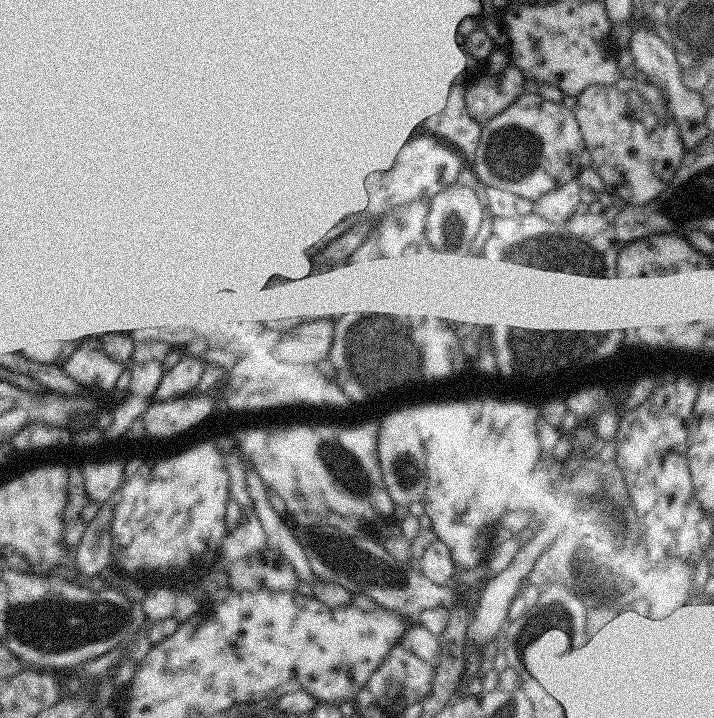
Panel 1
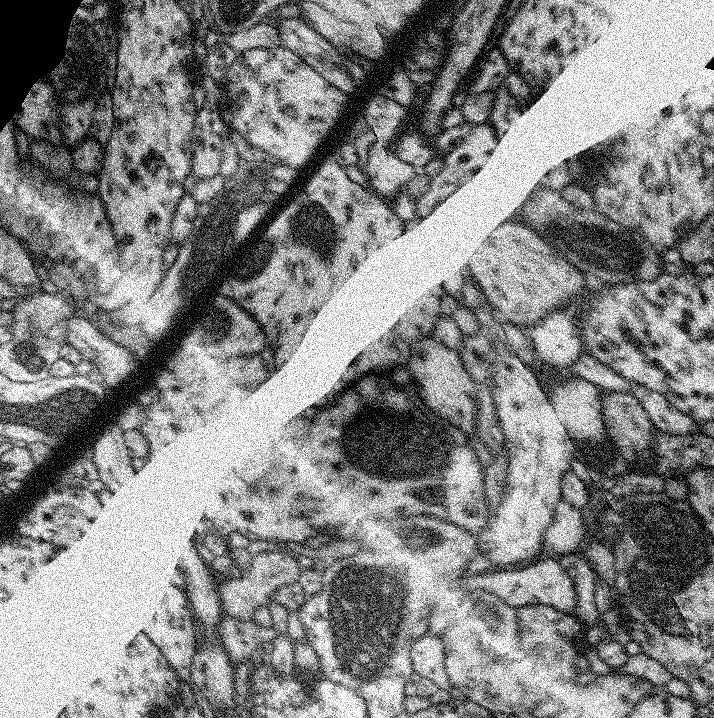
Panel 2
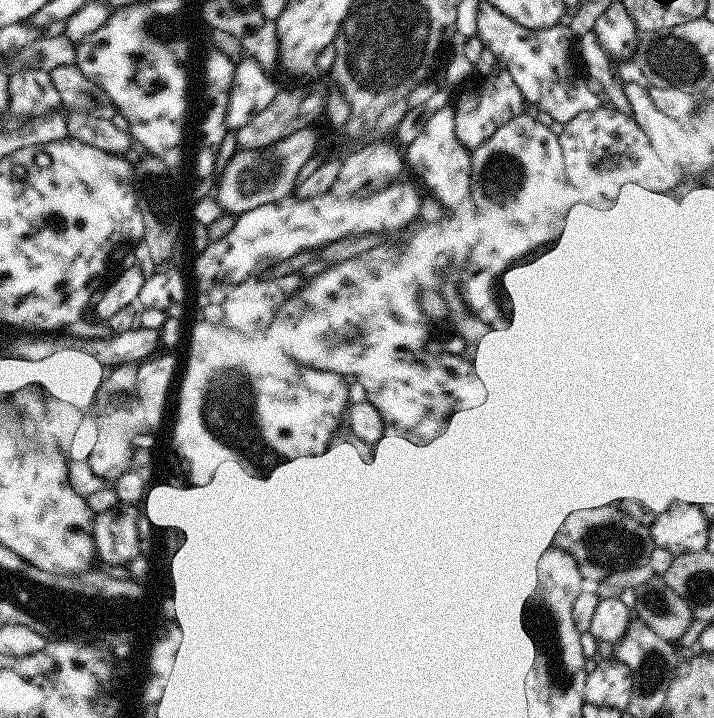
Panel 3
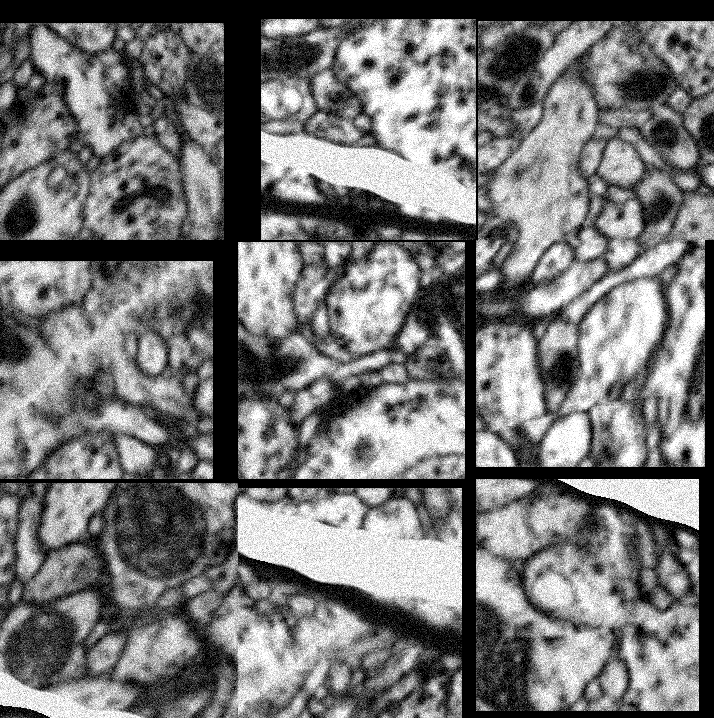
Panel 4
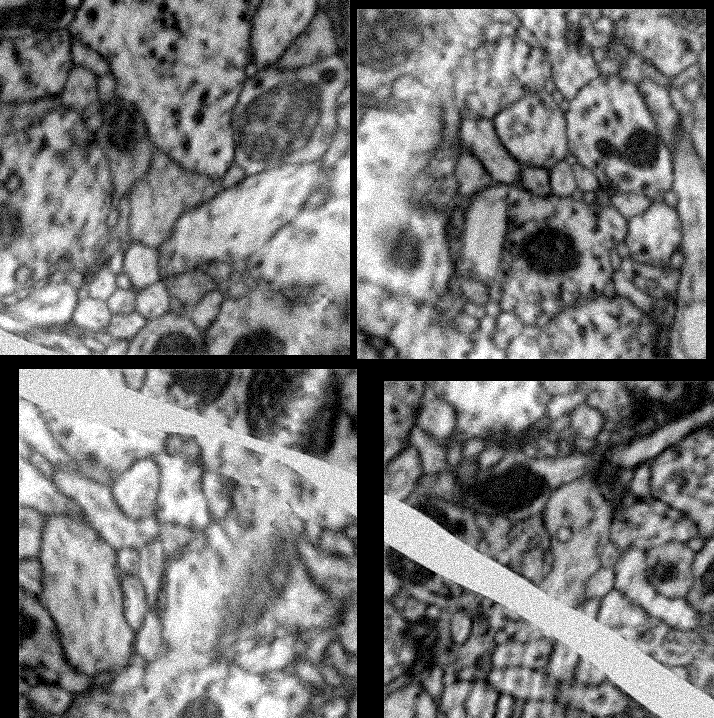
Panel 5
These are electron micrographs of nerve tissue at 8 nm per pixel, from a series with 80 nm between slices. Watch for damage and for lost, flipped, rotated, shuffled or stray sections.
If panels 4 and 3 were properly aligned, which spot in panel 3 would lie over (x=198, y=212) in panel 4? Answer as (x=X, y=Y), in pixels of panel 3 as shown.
(x=695, y=174)

